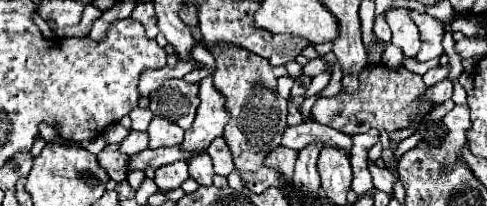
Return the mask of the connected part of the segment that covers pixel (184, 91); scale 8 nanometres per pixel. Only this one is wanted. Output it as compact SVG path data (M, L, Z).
M165 80L161 88L149 96L149 110L169 122L177 122L183 130L189 130L199 106L197 90L197 84L187 84L185 80Z

